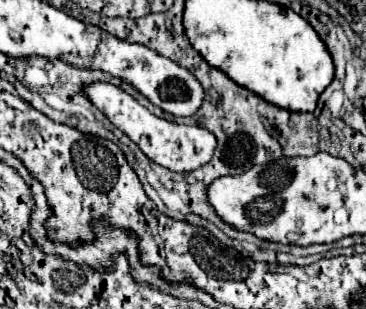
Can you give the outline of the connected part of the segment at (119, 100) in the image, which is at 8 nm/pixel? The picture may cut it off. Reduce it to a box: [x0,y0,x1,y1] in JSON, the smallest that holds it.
[82,81,216,173]

